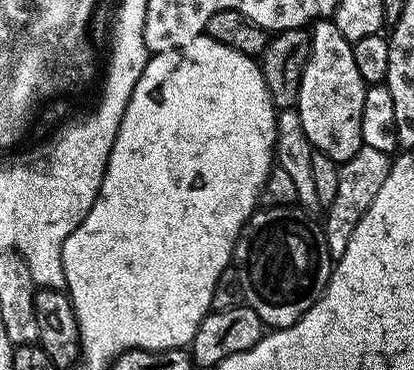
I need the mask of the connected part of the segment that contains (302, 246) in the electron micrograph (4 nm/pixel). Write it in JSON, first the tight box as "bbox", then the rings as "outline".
{"bbox":[234,205,334,329],"outline":[[[296,205],[266,207],[253,211],[244,223],[244,228],[240,230],[234,252],[234,270],[238,273],[238,281],[242,285],[244,303],[254,309],[258,317],[262,317],[265,328],[279,329],[297,323],[320,300],[332,276],[334,260],[328,252],[324,228],[308,215],[311,214],[307,210]]]}

